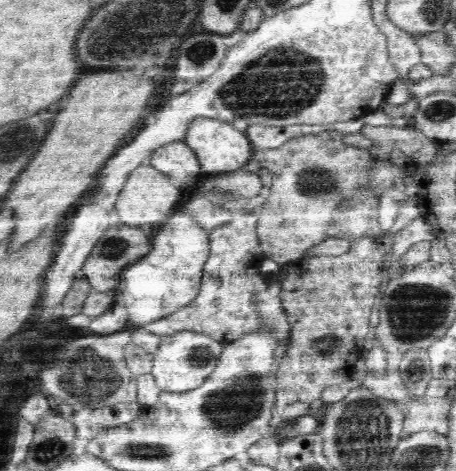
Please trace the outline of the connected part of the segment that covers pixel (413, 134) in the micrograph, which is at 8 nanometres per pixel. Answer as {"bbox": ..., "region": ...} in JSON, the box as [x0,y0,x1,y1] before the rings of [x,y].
{"bbox":[360,124,439,168],"region":[[[364,124],[360,132],[373,141],[367,152],[378,160],[388,160],[394,149],[400,149],[415,166],[424,168],[439,149],[419,128]]]}

